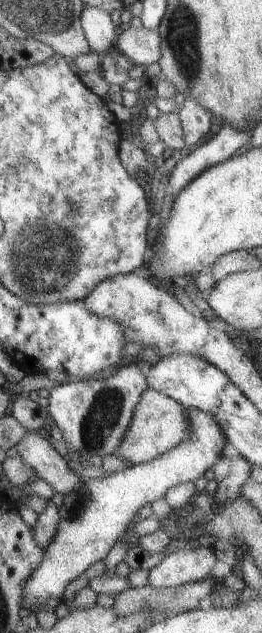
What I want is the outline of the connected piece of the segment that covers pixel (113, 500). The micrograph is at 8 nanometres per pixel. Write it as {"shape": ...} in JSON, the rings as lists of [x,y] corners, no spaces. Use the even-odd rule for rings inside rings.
{"shape":[[[186,407],[185,416],[189,418],[189,438],[179,446],[149,462],[114,471],[111,476],[84,478],[73,492],[64,496],[63,505],[58,509],[60,519],[57,534],[43,553],[41,564],[21,586],[22,616],[49,600],[62,601],[63,592],[70,582],[86,573],[94,562],[105,561],[115,542],[125,534],[125,528],[142,506],[164,498],[171,486],[193,482],[204,476],[215,460],[226,454],[229,442],[213,414]]]}

